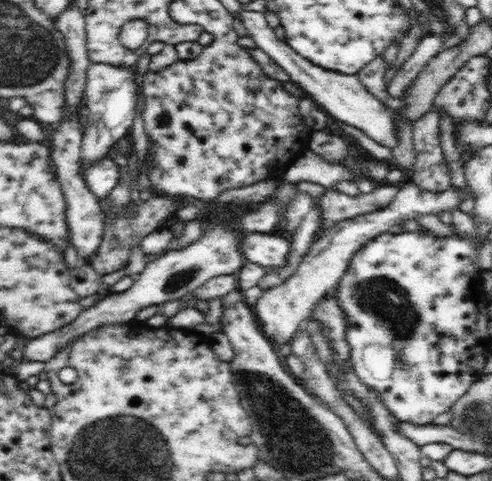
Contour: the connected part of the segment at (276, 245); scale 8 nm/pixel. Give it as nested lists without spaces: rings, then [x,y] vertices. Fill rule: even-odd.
[[[274,232],[247,233],[240,243],[247,262],[260,266],[283,267],[291,251],[290,238]]]

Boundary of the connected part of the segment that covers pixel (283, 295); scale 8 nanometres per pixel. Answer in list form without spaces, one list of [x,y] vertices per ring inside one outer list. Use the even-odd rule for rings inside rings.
[[[404,179],[398,184],[398,192],[387,208],[327,226],[311,243],[308,254],[304,254],[296,272],[280,285],[263,291],[262,296],[255,303],[260,330],[277,347],[290,341],[298,328],[310,320],[315,304],[338,286],[338,280],[346,272],[350,258],[364,244],[388,232],[396,224],[400,225],[403,221],[416,219],[416,216],[422,216],[422,214],[438,216],[443,211],[454,212],[468,196],[468,193],[458,191],[458,188],[453,186],[444,192],[428,192]]]

